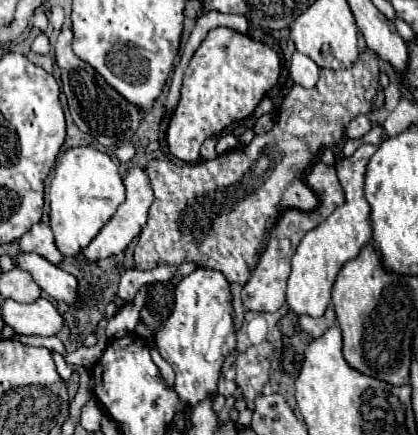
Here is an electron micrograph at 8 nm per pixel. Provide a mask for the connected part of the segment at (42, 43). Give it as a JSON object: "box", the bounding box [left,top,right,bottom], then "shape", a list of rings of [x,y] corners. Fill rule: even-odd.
{"box":[31,33,51,55],"shape":[[[41,33],[41,35],[35,37],[35,41],[33,41],[33,45],[31,45],[31,51],[41,53],[41,55],[45,55],[45,53],[51,51],[51,45],[49,45],[49,39],[47,39],[45,33]]]}

